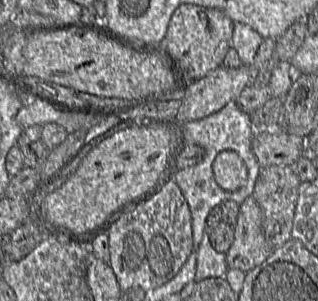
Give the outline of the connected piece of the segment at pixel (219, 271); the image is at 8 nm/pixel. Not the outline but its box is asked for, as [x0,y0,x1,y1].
[194,228,226,283]

